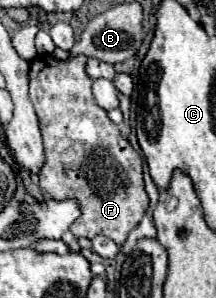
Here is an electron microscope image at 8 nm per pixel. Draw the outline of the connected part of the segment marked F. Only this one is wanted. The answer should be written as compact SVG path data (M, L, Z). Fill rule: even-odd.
M41 54L31 60L29 98L39 116L45 156L47 156L45 166L39 174L39 180L41 180L41 188L49 194L49 198L75 200L79 204L81 216L69 226L75 238L81 238L81 236L93 238L97 234L103 234L113 242L123 244L127 234L141 222L149 206L149 198L143 188L141 156L133 150L129 140L119 134L117 126L109 120L107 112L101 106L97 106L91 94L93 80L87 76L85 64L87 64L87 56L83 54L69 60L57 60L53 54L47 54L47 56Z

